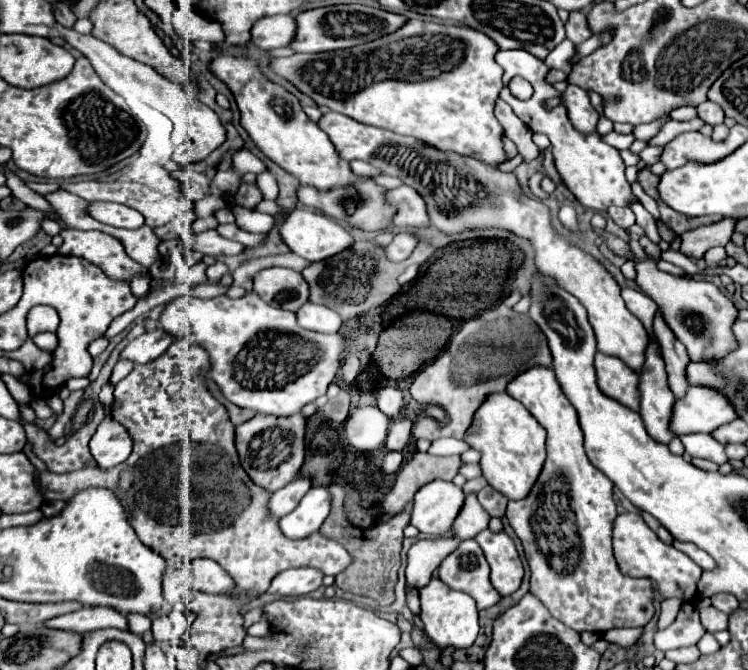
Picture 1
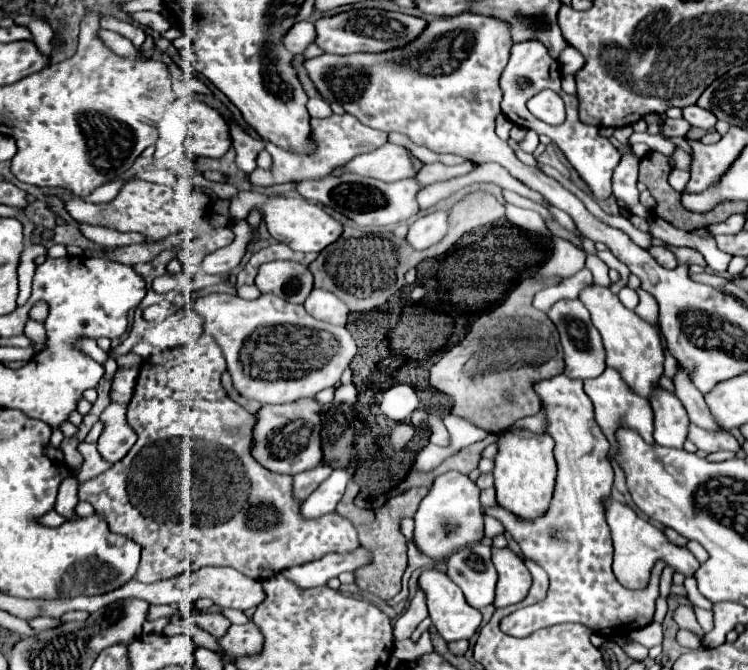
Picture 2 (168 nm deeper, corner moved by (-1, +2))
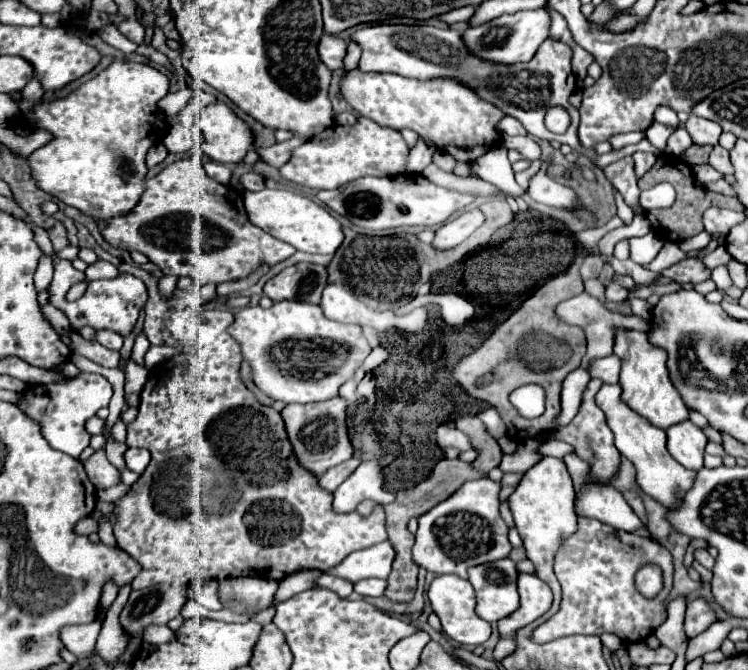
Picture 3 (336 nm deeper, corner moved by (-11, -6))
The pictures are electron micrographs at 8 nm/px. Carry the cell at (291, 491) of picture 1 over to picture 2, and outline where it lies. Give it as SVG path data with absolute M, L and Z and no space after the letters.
M323 463L323 465L315 467L315 469L309 469L305 473L295 475L295 495L303 501L305 497L309 497L321 485L321 481L325 481L331 475L331 471L333 469Z

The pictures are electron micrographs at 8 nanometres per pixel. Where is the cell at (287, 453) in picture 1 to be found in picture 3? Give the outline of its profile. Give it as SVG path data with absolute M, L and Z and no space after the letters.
M333 397L323 403L307 403L307 405L287 405L281 411L287 439L291 441L293 453L301 467L305 467L313 475L323 475L327 469L347 461L353 455L353 447L347 437L345 427L345 399Z

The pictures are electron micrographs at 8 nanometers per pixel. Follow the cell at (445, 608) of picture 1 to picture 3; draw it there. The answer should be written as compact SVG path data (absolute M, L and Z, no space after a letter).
M439 575L433 579L429 591L429 601L433 605L433 611L437 613L437 617L441 619L443 631L457 643L461 645L483 645L489 635L491 635L491 625L487 621L483 621L481 617L477 617L475 613L475 591L471 587L469 581L455 577L455 575Z

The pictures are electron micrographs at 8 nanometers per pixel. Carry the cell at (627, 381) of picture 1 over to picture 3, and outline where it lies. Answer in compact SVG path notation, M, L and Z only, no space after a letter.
M601 385L601 389L597 391L597 405L599 409L605 413L607 417L607 425L615 435L615 447L619 449L619 453L623 457L627 457L635 469L637 469L637 483L643 489L643 493L651 495L655 501L659 501L665 507L675 507L679 503L679 499L683 497L683 493L693 485L695 479L695 471L685 469L681 463L677 463L667 447L665 447L665 431L651 425L643 415L635 413L631 407L627 407L627 403L621 399L621 385Z

